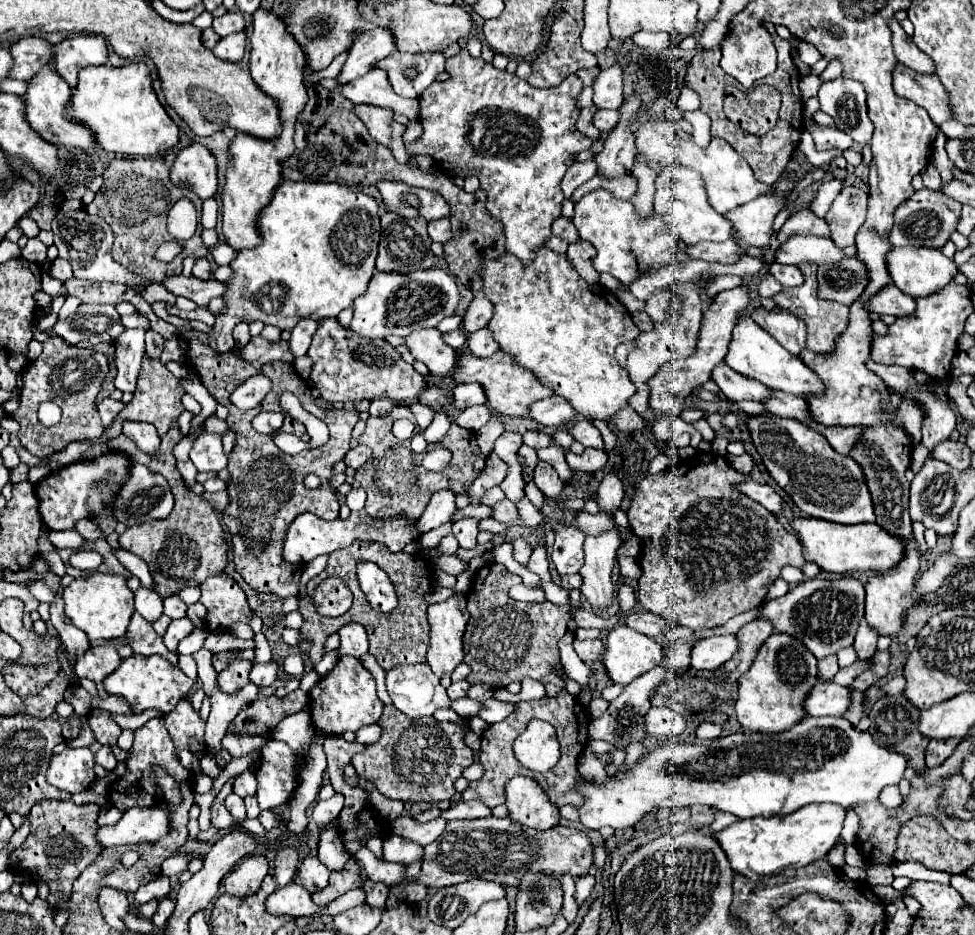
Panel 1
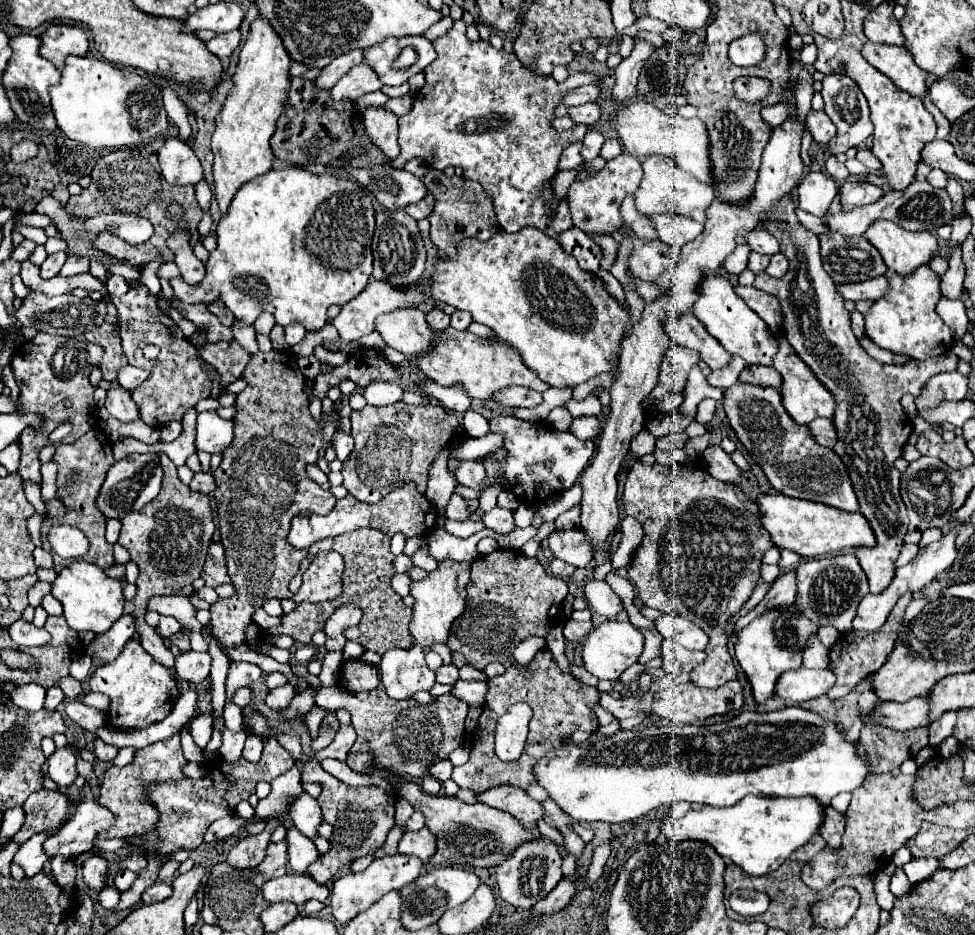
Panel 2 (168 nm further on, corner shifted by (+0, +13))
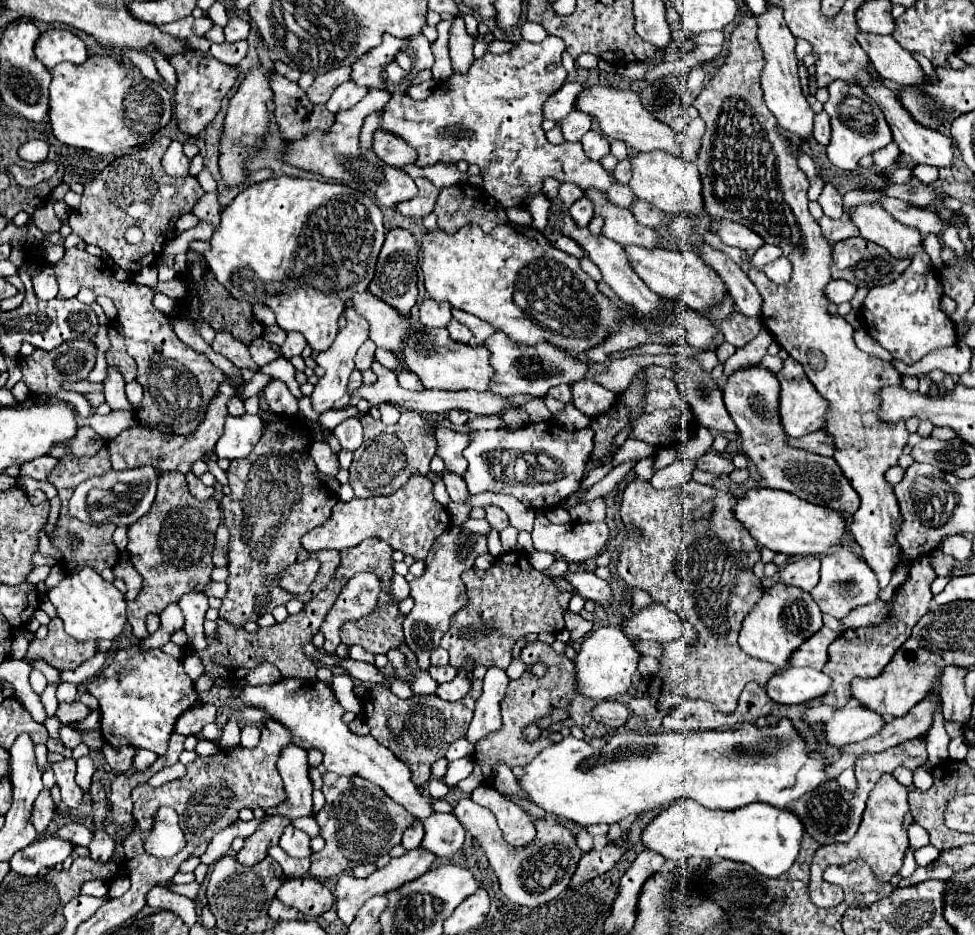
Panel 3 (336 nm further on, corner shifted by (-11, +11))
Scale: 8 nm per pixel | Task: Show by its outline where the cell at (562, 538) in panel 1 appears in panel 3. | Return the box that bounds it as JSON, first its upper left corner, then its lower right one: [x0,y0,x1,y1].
[532,512,610,563]

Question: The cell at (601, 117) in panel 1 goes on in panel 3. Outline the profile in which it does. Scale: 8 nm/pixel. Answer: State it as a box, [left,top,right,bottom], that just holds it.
[562,111,592,141]

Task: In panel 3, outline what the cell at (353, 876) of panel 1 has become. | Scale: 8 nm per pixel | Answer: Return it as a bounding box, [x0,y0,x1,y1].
[310,773,414,879]

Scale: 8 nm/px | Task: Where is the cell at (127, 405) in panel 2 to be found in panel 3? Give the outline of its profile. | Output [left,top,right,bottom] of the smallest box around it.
[104,367,134,413]

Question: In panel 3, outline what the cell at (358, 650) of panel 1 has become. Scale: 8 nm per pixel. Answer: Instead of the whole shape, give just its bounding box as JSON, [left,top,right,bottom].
[320,573,380,655]

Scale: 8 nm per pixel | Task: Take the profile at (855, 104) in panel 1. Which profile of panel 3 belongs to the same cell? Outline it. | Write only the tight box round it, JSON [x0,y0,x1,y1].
[824,81,892,171]

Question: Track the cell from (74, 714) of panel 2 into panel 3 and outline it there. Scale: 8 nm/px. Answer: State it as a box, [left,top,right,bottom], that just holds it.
[56,701,92,725]

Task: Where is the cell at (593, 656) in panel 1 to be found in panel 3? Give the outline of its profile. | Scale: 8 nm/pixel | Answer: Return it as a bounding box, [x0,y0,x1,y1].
[564,613,594,641]

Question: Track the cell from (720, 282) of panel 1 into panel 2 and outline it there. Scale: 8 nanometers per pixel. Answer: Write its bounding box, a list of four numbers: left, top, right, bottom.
[723,243,751,275]

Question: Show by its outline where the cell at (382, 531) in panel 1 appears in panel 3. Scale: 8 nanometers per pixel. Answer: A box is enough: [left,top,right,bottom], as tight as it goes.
[302,475,448,559]

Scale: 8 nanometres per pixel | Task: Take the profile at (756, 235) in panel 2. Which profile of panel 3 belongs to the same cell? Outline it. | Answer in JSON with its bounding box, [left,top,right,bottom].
[718,219,766,251]

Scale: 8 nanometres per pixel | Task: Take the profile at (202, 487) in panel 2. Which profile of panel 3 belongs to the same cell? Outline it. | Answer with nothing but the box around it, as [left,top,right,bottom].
[186,473,214,501]

